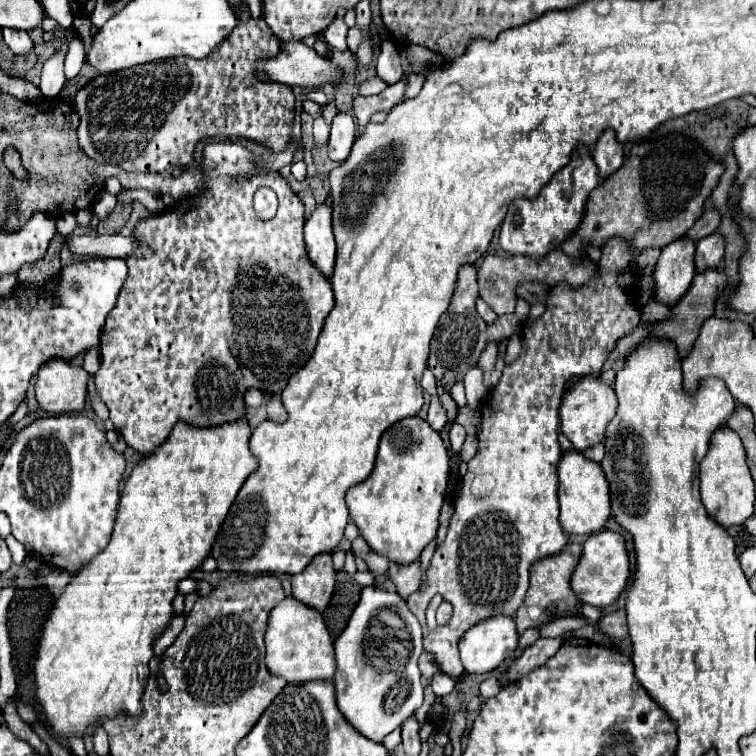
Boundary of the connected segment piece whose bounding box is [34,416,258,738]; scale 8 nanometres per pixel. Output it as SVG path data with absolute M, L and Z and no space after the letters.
M240 418L240 422L230 422L228 426L212 426L212 428L198 428L198 426L188 426L188 422L176 422L176 426L172 428L172 434L162 442L162 446L158 446L152 454L144 456L136 466L134 470L130 472L128 476L128 482L124 486L124 492L122 492L122 498L120 498L120 504L118 504L118 518L116 518L116 524L114 524L114 532L112 532L112 538L108 542L108 546L96 554L74 578L72 582L64 588L62 596L56 600L52 612L50 612L50 618L48 622L44 624L44 634L38 642L38 658L34 662L34 674L36 674L36 698L46 714L46 720L50 722L52 730L56 736L62 736L62 738L70 738L70 736L78 736L82 738L86 728L90 724L100 724L104 718L114 718L118 714L130 714L130 716L138 716L140 714L140 696L144 692L144 686L146 686L146 680L148 680L148 674L150 674L150 668L148 668L148 662L150 658L154 656L152 654L152 642L158 634L164 632L164 628L168 626L168 622L172 620L174 612L172 612L172 600L174 596L178 594L176 592L176 586L180 580L184 580L192 570L196 570L204 558L208 556L212 544L214 544L214 538L238 494L238 490L242 488L244 480L256 470L258 462L256 462L256 456L252 454L250 450L250 434L252 434L252 428L248 424L248 418Z

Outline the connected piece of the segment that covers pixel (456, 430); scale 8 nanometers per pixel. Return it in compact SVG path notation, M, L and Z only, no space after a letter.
M452 424L450 426L450 446L454 452L458 452L462 448L464 438L466 438L466 430L460 424Z

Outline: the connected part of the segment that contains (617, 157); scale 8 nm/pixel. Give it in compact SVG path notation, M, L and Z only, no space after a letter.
M608 128L600 134L600 138L596 140L596 144L592 148L592 156L594 156L594 162L596 162L602 178L606 178L608 174L612 174L616 168L622 166L624 150L622 150L622 144L616 140L616 134L612 128Z

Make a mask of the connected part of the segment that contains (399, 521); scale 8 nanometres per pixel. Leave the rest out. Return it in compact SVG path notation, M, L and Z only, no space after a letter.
M418 416L404 418L382 434L372 474L346 492L350 518L372 550L400 564L420 558L438 530L438 514L448 488L448 468L446 446L426 420Z

